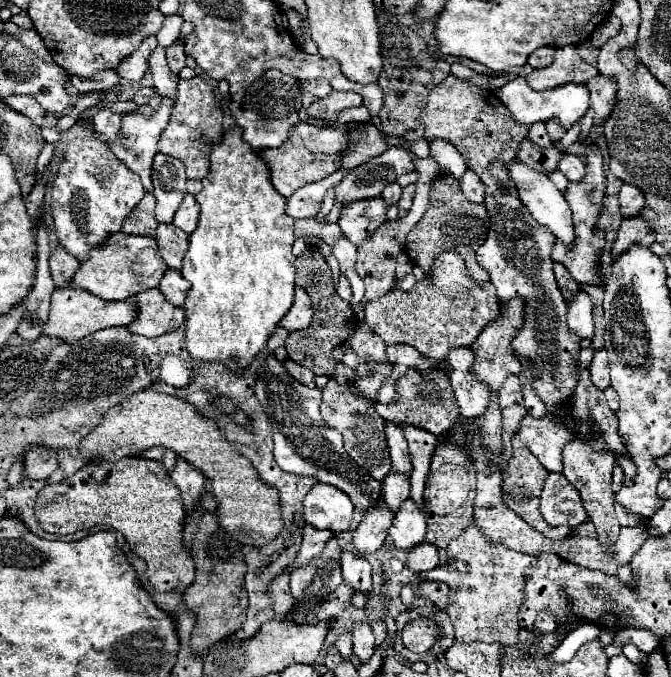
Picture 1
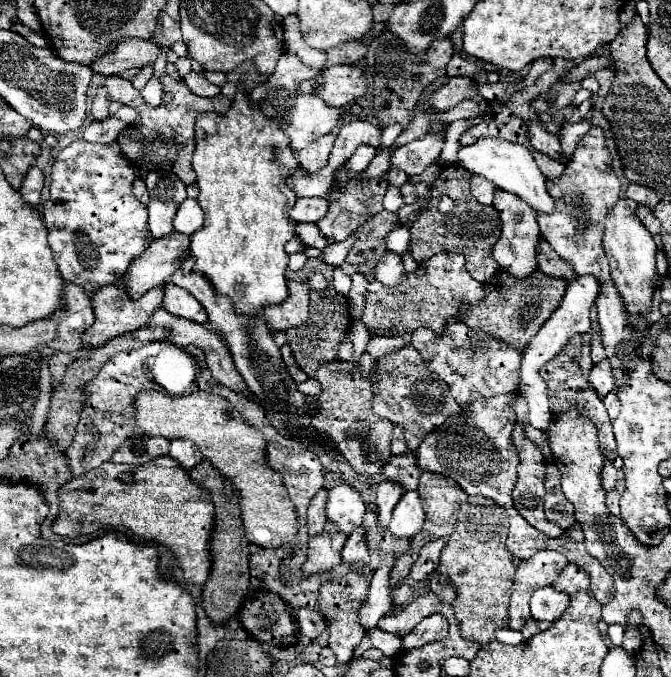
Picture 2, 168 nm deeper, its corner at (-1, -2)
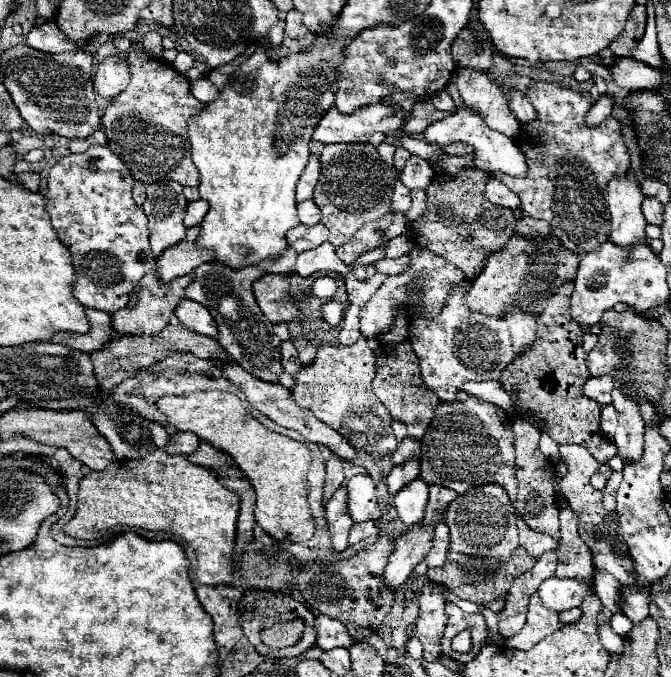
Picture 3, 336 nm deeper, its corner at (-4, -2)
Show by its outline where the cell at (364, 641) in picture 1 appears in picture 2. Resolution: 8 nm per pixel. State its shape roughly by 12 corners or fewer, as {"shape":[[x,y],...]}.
{"shape":[[393,559],[375,571],[369,593],[359,609],[365,631],[393,609],[389,573]]}

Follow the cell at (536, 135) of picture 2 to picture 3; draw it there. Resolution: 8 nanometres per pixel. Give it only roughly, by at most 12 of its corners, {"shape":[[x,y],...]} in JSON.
{"shape":[[510,89],[510,107],[520,123],[532,123],[536,111],[524,93]]}

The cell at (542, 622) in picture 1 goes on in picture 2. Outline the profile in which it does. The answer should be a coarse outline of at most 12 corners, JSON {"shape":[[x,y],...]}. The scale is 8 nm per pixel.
{"shape":[[553,587],[537,589],[531,615],[555,621],[567,609],[567,595]]}

